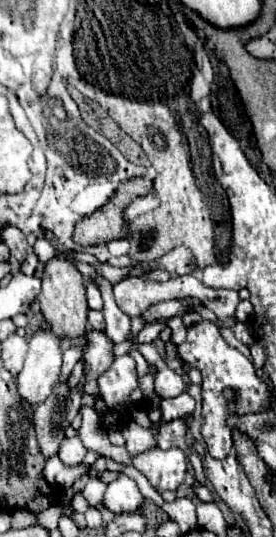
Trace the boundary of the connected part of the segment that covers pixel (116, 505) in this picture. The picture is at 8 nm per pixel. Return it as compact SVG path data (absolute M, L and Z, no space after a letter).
M119 479L119 497L111 497L111 509L115 513L135 513L141 509L141 491L133 479Z

